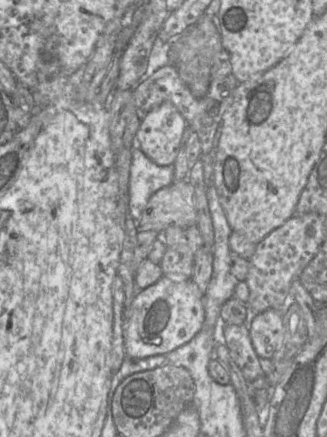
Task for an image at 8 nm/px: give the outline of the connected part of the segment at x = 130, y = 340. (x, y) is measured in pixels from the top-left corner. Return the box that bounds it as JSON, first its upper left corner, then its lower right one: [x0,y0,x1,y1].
[123,277,205,358]

